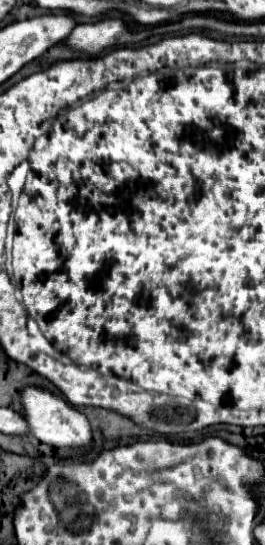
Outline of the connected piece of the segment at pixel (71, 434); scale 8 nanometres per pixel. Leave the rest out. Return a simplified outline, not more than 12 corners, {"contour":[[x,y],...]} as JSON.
{"contour":[[36,386],[22,392],[30,434],[54,448],[92,444],[88,418]]}

